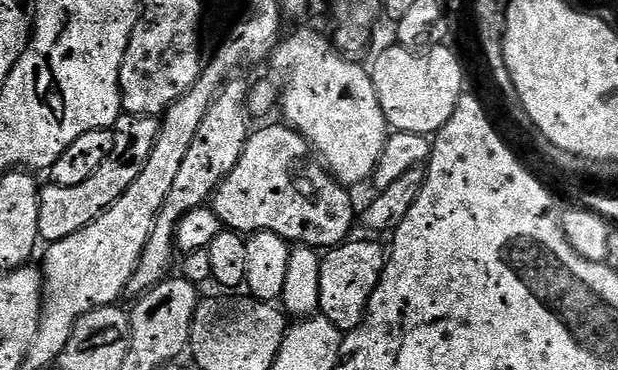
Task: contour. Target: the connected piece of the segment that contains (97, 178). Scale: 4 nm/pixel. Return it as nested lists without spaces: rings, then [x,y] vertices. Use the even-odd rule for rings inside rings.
[[[121,114],[114,128],[114,149],[110,157],[106,157],[106,161],[98,165],[98,173],[94,173],[94,177],[82,181],[82,185],[41,186],[38,229],[45,244],[57,243],[70,237],[70,233],[78,233],[78,229],[90,225],[90,221],[97,219],[105,209],[114,205],[114,201],[118,201],[118,197],[122,197],[122,193],[126,193],[126,189],[130,189],[130,184],[138,178],[138,173],[146,169],[146,161],[150,161],[150,153],[160,136],[160,124],[161,120],[151,115]]]

